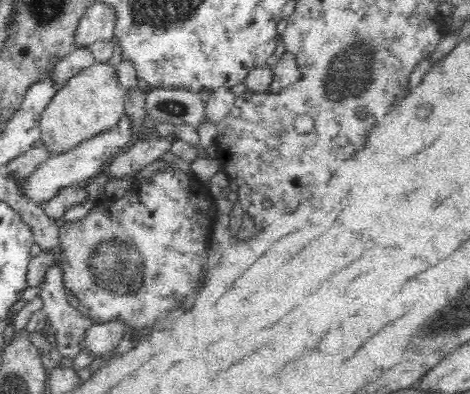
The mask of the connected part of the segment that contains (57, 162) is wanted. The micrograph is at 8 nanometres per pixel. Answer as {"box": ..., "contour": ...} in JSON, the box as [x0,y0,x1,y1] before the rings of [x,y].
{"box":[17,114,131,205],"contour":[[[123,114],[121,122],[115,128],[101,132],[101,135],[78,144],[75,148],[56,155],[50,154],[31,171],[28,177],[17,182],[20,195],[27,200],[31,200],[31,203],[35,203],[35,205],[41,205],[51,198],[55,198],[61,188],[87,182],[88,179],[92,179],[99,173],[99,168],[103,166],[103,162],[107,158],[119,153],[131,144],[131,133],[131,120],[126,114]]]}

